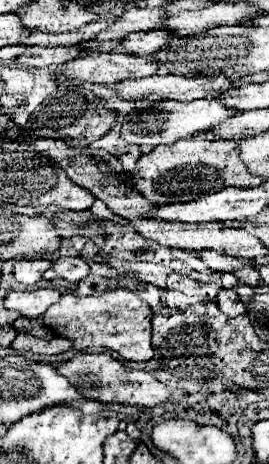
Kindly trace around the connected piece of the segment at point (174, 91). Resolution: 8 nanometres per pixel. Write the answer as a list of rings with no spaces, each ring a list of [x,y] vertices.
[[[152,75],[144,79],[126,79],[112,85],[116,95],[124,101],[150,99],[150,101],[194,101],[216,97],[232,87],[232,81],[226,77],[196,77],[186,79],[178,75]]]

